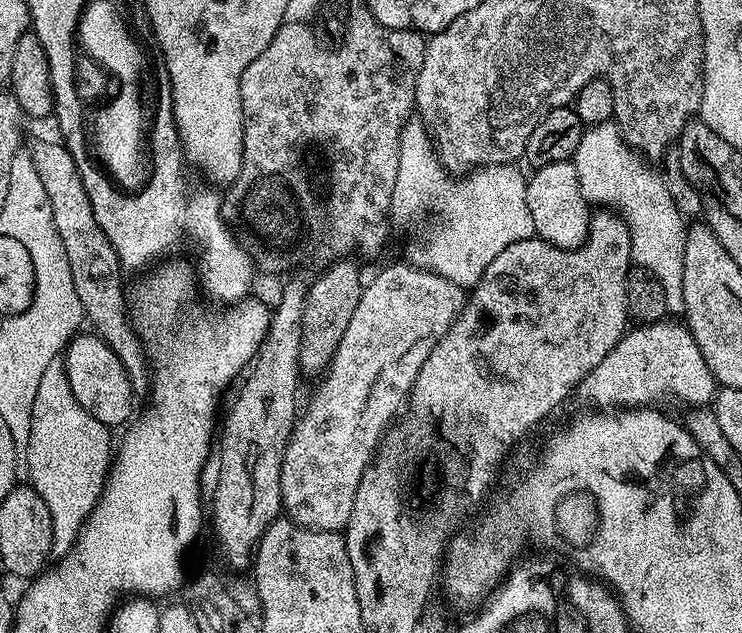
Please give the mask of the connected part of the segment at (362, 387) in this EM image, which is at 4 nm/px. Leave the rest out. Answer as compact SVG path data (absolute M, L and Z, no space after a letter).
M411 262L388 264L372 281L367 281L364 284L364 292L358 298L358 306L354 306L354 314L350 318L350 326L346 326L346 334L342 334L342 342L338 342L338 350L334 354L326 375L323 377L323 380L325 380L320 389L317 390L316 397L313 398L308 409L305 412L303 409L302 415L297 419L296 426L292 430L292 437L288 439L288 446L282 464L282 478L280 479L280 502L287 519L293 520L296 524L301 524L304 528L313 528L323 532L340 532L346 528L350 512L354 507L358 486L366 480L366 473L369 471L382 441L385 439L386 433L384 431L391 426L392 419L399 414L400 410L402 412L412 392L412 387L415 385L415 379L418 378L419 371L422 370L422 362L430 360L430 350L434 350L434 346L439 344L441 338L448 333L450 326L459 316L465 303L465 289L438 274L428 271L426 268L417 268Z

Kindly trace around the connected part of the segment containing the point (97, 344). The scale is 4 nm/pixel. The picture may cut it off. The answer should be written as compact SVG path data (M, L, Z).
M95 334L84 335L73 336L62 356L65 362L65 374L68 375L70 382L70 390L74 398L99 422L109 426L124 423L127 425L133 419L134 393L130 386L130 378L122 362L118 362L118 354L114 354L114 350L110 350L110 346L106 346L104 340Z

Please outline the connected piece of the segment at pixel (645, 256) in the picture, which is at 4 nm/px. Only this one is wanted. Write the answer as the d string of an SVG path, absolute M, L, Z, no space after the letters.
M612 122L585 127L574 163L585 200L589 205L615 212L628 223L633 261L660 283L669 313L683 313L682 258L688 233L685 225L668 224L670 201L663 175L624 141L619 127Z

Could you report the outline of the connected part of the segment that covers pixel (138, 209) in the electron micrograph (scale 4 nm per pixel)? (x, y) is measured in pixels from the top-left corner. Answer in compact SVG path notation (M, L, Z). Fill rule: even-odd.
M164 102L164 105L157 110L156 125L152 124L150 128L150 144L151 140L152 160L156 165L153 168L151 166L146 185L135 194L121 190L111 179L103 180L100 176L92 177L90 174L84 176L86 194L94 206L94 218L98 218L98 226L102 226L106 238L110 238L121 265L125 269L144 267L147 269L149 266L163 261L169 254L175 253L172 251L183 240L193 240L200 247L199 287L203 291L205 288L214 299L225 300L223 303L228 306L245 299L251 293L248 291L252 288L252 279L255 278L256 272L258 273L254 257L224 221L222 196L215 187L204 186L208 188L196 188L192 193L188 193L188 180L184 177L184 168L186 169L184 146L180 143L180 131L176 129L176 119L172 117L171 103Z

